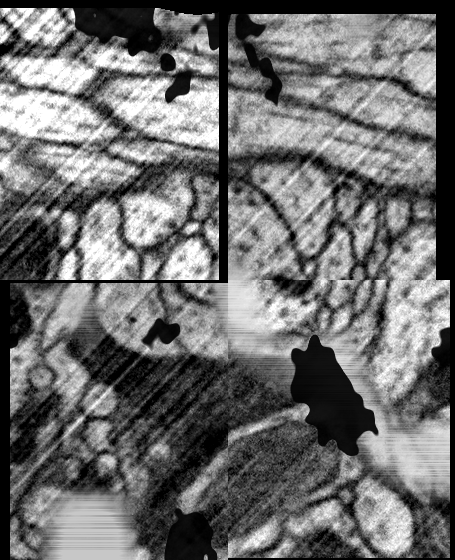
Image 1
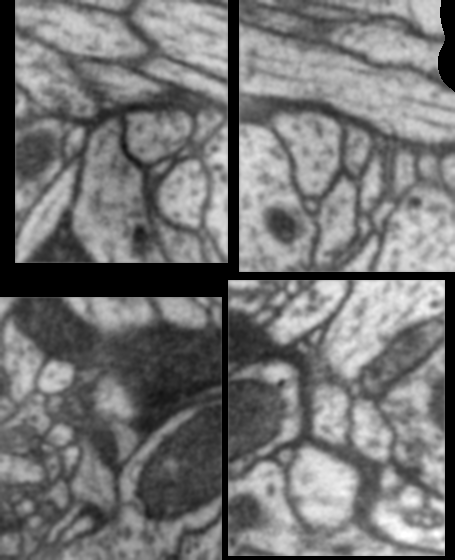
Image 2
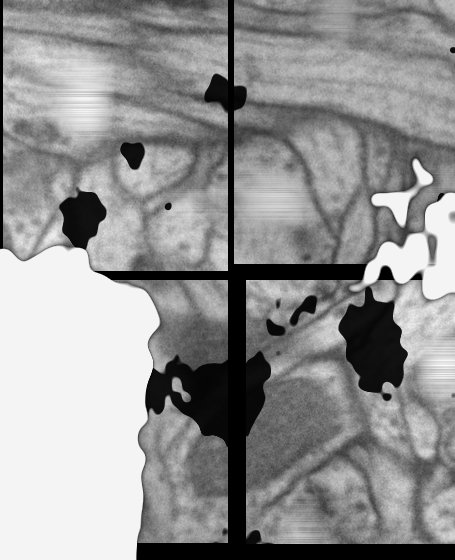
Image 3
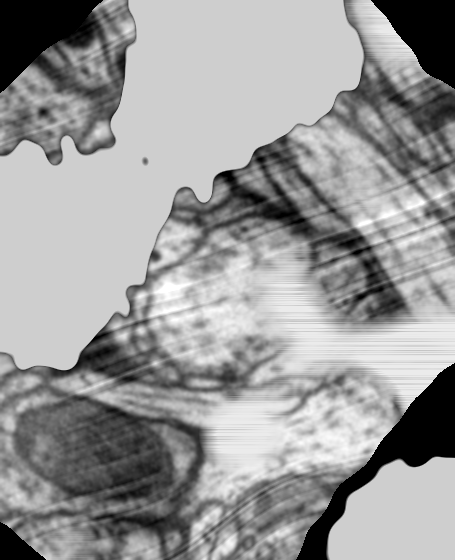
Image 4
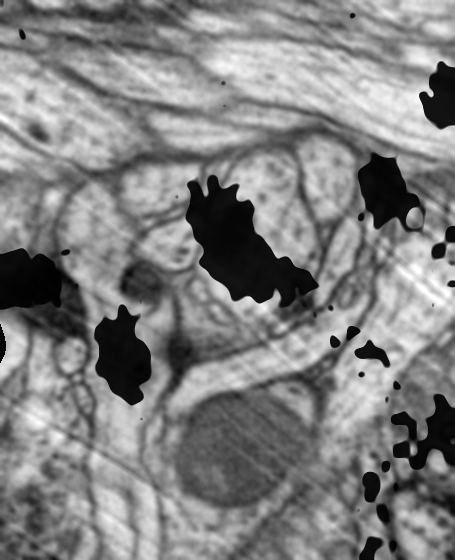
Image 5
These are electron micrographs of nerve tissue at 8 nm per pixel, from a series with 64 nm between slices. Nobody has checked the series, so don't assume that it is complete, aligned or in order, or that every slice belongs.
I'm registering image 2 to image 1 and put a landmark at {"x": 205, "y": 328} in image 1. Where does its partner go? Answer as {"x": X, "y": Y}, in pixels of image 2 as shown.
{"x": 190, "y": 252}

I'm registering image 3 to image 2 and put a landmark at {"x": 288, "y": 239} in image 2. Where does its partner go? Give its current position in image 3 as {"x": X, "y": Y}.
{"x": 309, "y": 253}

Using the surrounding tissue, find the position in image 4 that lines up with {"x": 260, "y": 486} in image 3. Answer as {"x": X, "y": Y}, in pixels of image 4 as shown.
{"x": 67, "y": 489}

